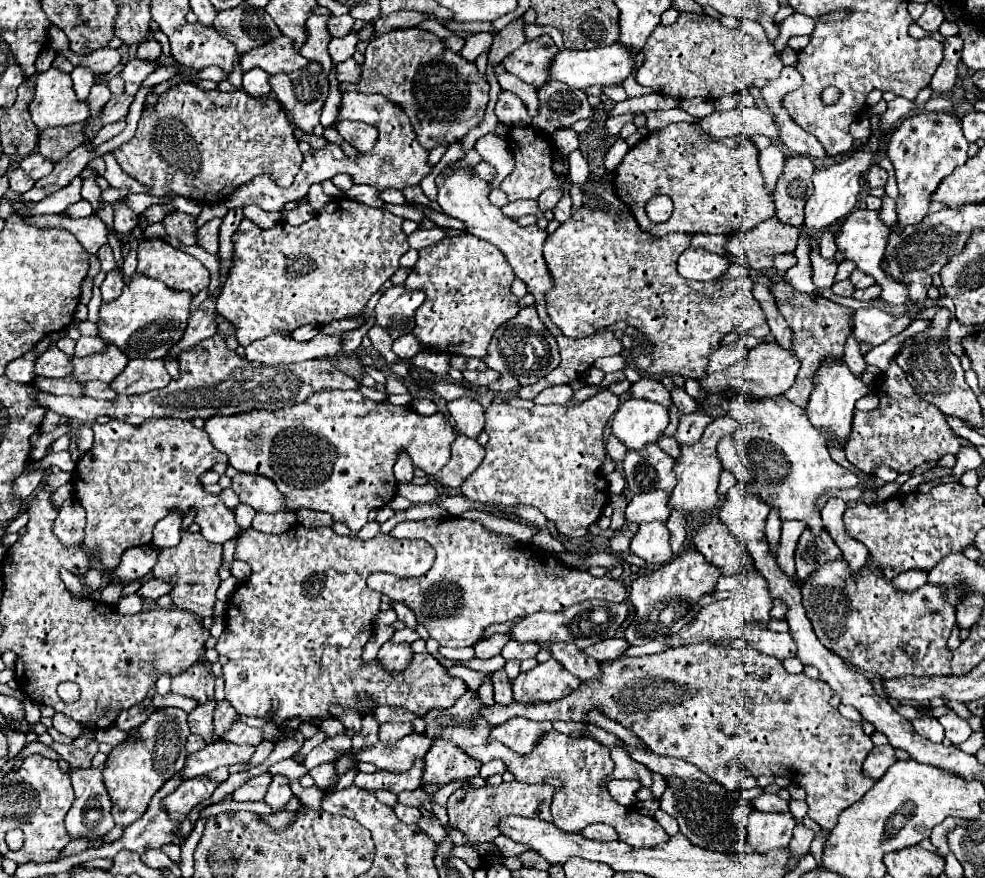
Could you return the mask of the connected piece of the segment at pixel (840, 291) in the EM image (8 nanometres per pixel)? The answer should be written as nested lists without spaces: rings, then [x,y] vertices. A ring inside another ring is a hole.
[[[843,279],[843,281],[835,283],[835,285],[831,287],[831,291],[833,291],[835,295],[841,295],[841,297],[853,297],[853,293],[855,293],[855,285],[851,285],[849,279]]]

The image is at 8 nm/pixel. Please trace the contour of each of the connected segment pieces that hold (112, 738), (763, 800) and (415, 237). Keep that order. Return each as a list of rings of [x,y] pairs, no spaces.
[[[111,726],[107,729],[99,729],[96,731],[96,740],[99,743],[106,743],[112,747],[126,740],[128,734],[119,730],[115,726]]]
[[[763,793],[757,799],[753,799],[753,807],[759,811],[779,811],[779,813],[787,813],[789,811],[789,803],[783,801],[777,793]]]
[[[433,227],[433,229],[417,229],[413,235],[407,237],[411,249],[423,249],[429,245],[435,245],[447,237],[447,229],[443,227]]]

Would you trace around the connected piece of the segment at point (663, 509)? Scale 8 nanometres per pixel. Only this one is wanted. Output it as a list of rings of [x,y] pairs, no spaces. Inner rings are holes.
[[[661,489],[651,493],[639,493],[631,499],[631,503],[625,509],[625,517],[631,523],[649,523],[649,521],[667,521],[671,515],[671,509],[667,509],[669,495]]]

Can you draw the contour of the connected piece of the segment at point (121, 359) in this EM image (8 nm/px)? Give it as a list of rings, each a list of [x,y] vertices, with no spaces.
[[[107,345],[103,353],[91,357],[73,357],[73,379],[75,381],[93,381],[99,379],[103,383],[111,383],[129,363],[127,355],[115,345]]]

